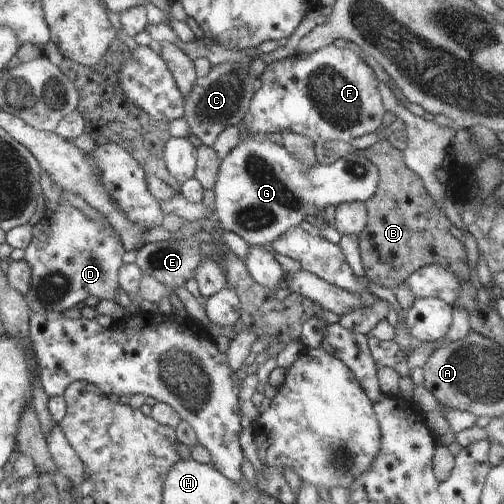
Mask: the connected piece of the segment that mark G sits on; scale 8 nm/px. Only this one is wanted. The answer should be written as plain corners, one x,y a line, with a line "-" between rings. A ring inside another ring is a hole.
248,135
236,148
228,152
228,156
221,160
214,186
214,209
218,215
220,227
224,231
232,232
242,238
250,246
270,245
290,228
299,227
305,216
316,216
328,206
338,207
340,204
365,202
376,194
378,186
378,168
370,160
353,152
336,160
334,164
319,164
312,168
302,164
300,158
294,158
282,146
264,138
256,140
254,135

